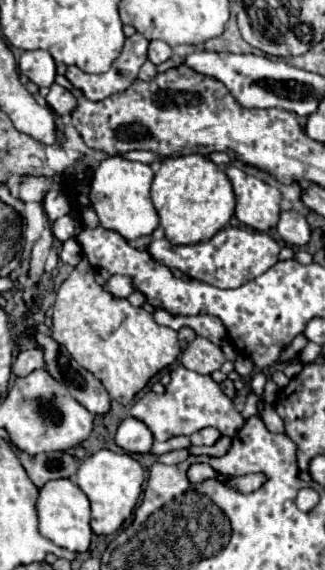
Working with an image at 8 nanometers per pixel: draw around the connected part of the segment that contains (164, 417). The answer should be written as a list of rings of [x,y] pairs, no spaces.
[[[183,365],[171,371],[171,383],[165,387],[163,395],[157,395],[153,391],[145,393],[131,407],[131,415],[149,427],[155,441],[167,441],[175,435],[193,435],[203,427],[215,427],[221,431],[221,435],[235,437],[245,423],[241,413],[235,409],[233,399],[227,397],[209,375],[199,375],[185,369]]]

